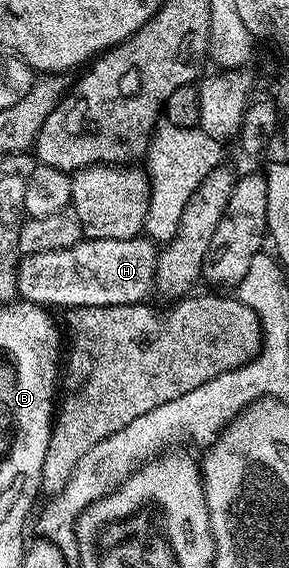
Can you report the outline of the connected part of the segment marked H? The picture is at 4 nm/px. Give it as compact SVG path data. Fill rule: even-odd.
M149 237L132 238L86 238L63 250L44 250L25 255L17 263L18 294L25 301L35 302L38 306L73 308L75 306L123 306L133 302L141 303L155 289L154 273L157 268L159 247Z

